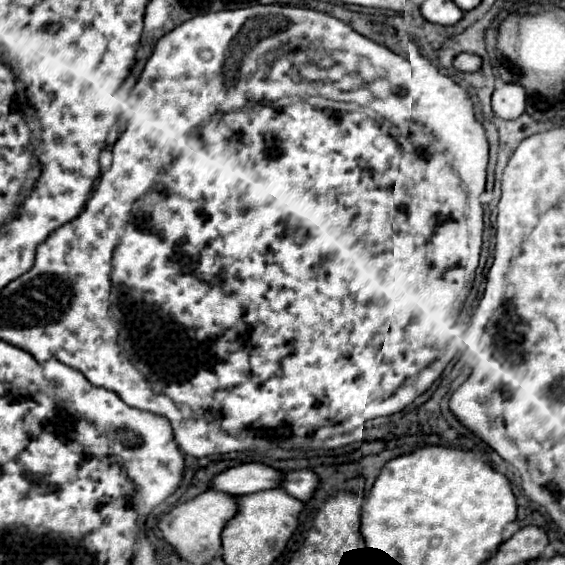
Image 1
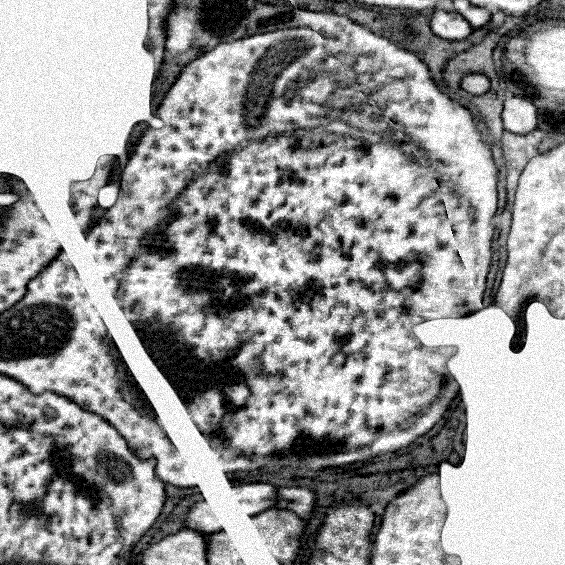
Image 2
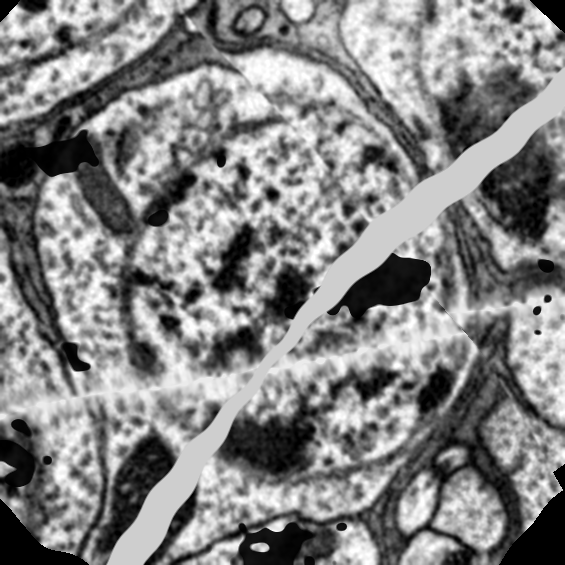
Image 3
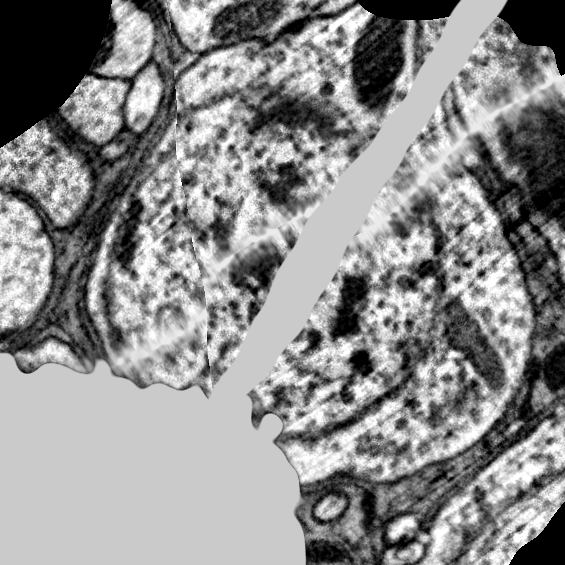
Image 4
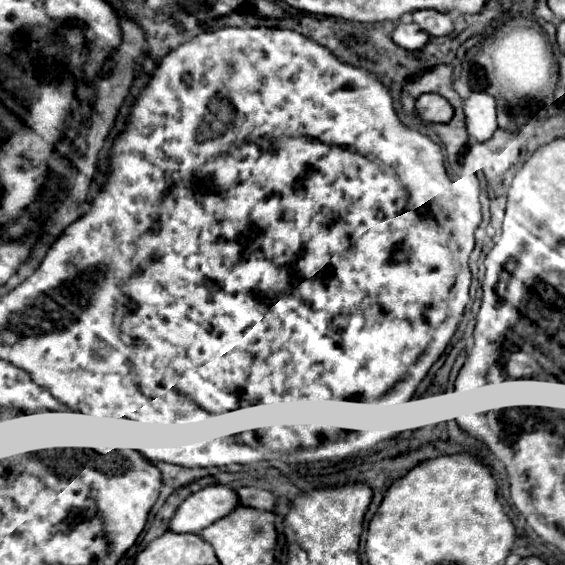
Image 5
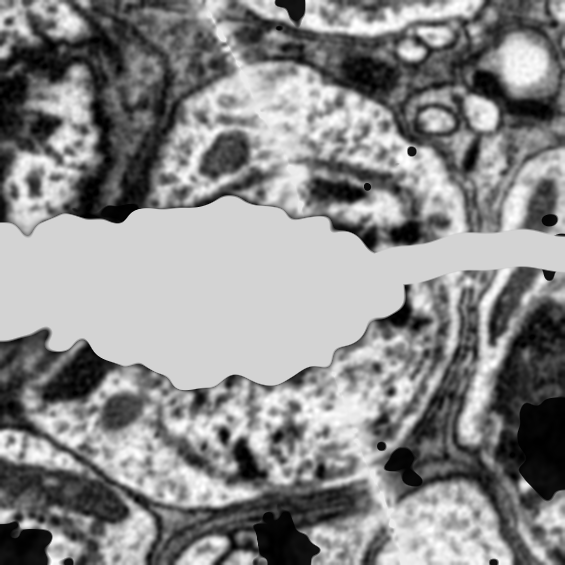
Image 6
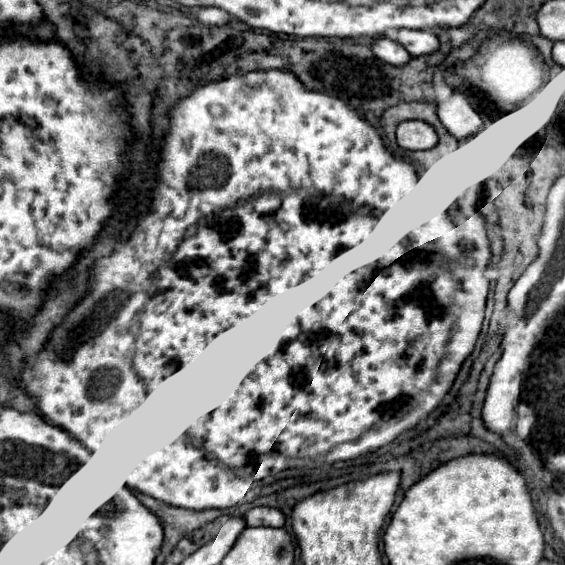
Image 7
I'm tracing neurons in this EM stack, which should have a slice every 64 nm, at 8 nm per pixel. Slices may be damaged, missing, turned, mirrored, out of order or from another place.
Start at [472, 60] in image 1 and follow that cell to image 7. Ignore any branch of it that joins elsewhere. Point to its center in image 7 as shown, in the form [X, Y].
[411, 135]

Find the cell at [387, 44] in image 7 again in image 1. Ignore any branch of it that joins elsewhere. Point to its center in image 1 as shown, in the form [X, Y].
[438, 9]

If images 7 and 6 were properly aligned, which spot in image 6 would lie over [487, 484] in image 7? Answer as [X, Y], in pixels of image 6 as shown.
[460, 499]

